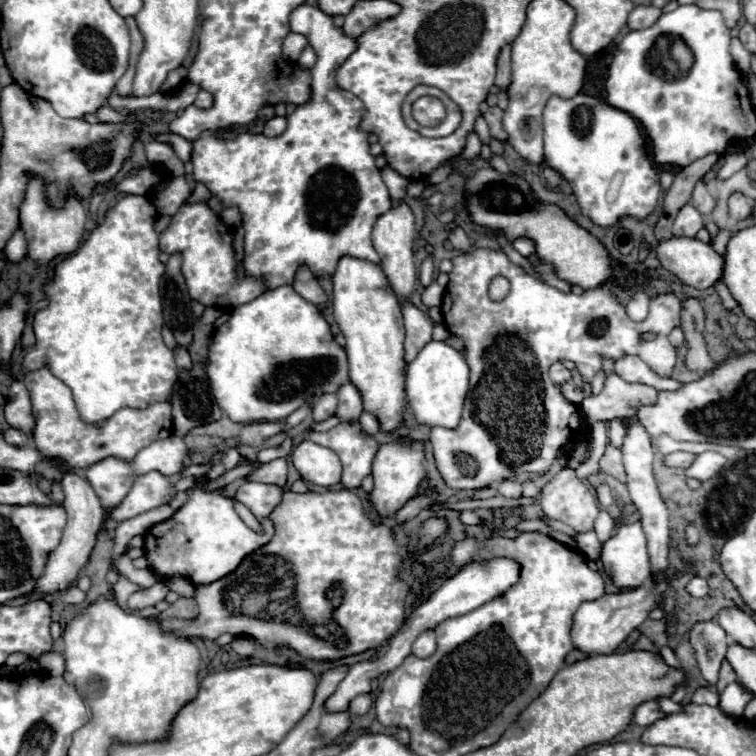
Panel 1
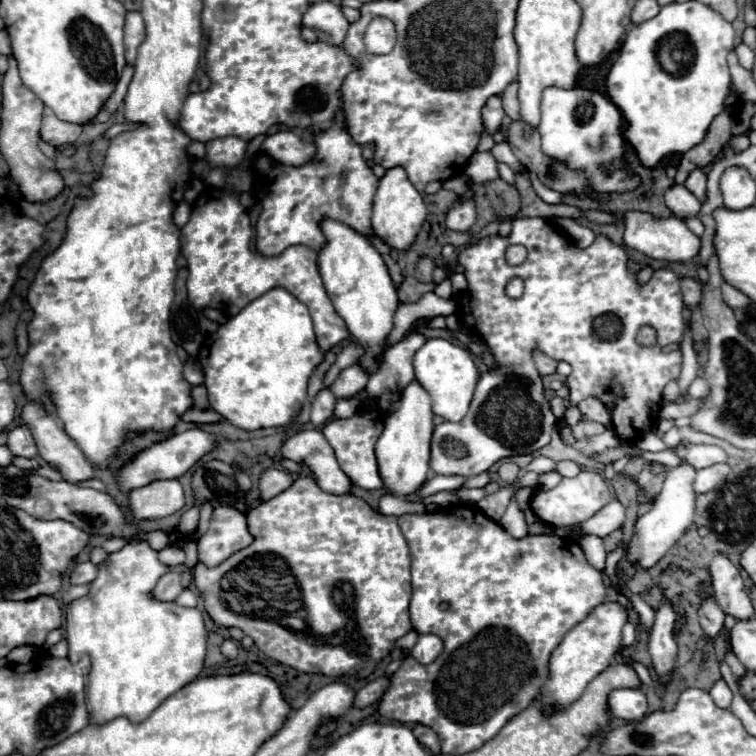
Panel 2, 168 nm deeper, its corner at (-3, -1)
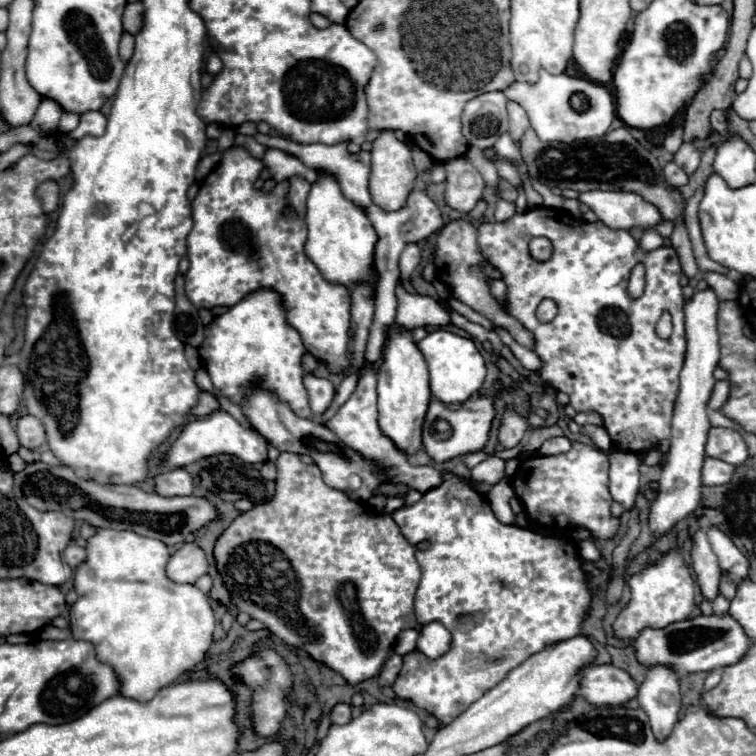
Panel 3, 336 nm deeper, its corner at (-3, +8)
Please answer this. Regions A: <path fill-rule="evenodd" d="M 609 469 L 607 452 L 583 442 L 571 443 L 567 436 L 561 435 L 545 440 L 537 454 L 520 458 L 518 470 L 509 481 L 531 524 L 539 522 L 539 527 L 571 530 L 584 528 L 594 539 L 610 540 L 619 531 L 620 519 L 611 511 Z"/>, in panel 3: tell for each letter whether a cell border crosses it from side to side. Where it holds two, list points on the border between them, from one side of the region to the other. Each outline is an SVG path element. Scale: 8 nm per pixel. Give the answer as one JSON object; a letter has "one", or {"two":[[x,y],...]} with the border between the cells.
{"A":{"two":[[571,443],[567,450],[559,453],[537,454]]}}

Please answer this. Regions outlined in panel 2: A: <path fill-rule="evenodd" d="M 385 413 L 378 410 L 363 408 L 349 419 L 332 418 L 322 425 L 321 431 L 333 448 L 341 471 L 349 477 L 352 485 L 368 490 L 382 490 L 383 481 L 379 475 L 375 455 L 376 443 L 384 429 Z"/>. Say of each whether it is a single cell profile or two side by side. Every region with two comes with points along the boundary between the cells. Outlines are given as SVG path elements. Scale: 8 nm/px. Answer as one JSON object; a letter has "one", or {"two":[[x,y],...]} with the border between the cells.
{"A":"one"}

